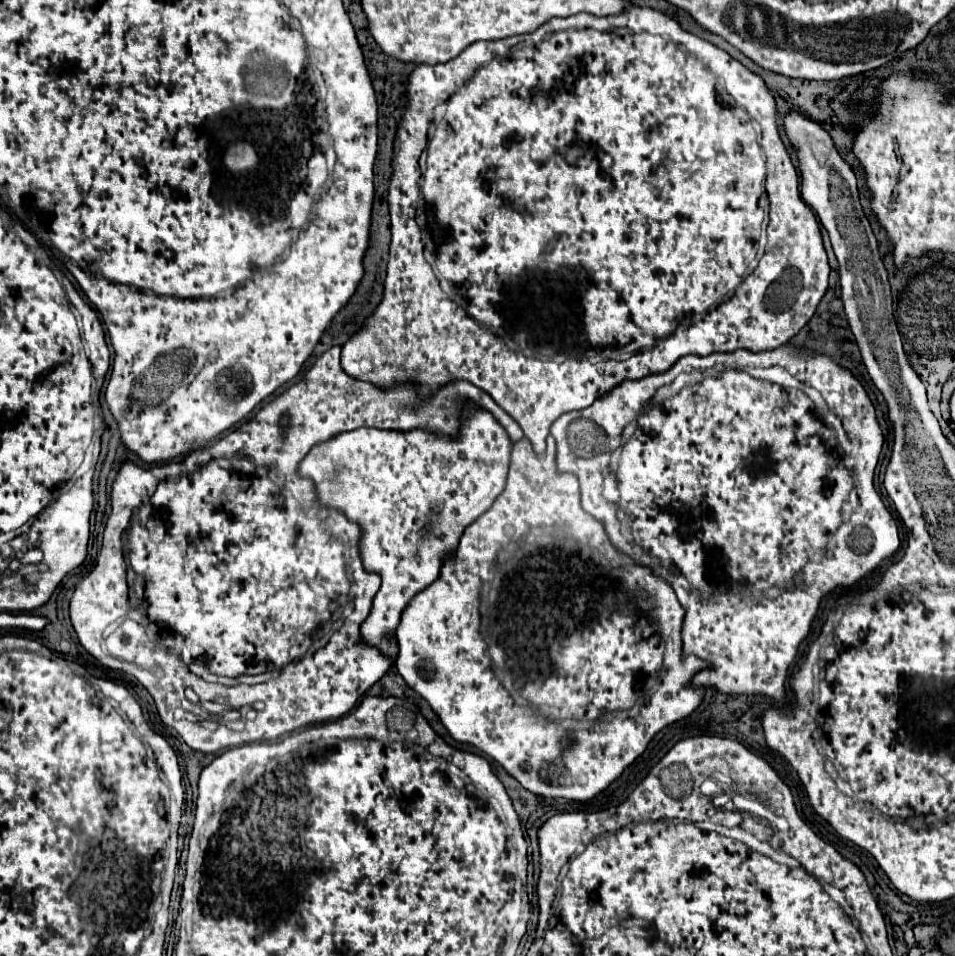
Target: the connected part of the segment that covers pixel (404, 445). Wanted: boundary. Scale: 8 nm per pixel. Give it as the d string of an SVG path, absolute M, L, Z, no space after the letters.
M468 402L462 406L462 410L460 428L454 438L428 432L426 428L408 432L360 428L354 432L340 432L330 440L316 444L298 464L298 474L314 482L318 504L344 512L348 520L356 522L362 530L358 548L360 558L366 564L364 570L378 574L382 578L382 586L374 596L368 618L360 626L360 636L364 644L376 646L392 660L396 658L398 650L396 628L404 608L418 592L436 582L444 562L458 548L458 540L466 526L480 518L480 514L492 506L496 496L506 486L512 454L512 440L508 432L488 410L480 408L478 404Z

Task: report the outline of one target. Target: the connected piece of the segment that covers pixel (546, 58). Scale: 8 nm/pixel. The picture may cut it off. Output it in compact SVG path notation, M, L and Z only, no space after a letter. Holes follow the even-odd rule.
M630 8L628 12L620 14L620 16L606 16L606 18L596 18L592 14L574 14L574 16L568 16L568 18L554 18L546 24L542 24L536 32L530 32L530 34L520 34L520 36L510 36L506 40L494 40L494 42L476 42L476 44L470 44L462 54L458 54L456 58L452 58L450 62L444 62L444 64L436 64L436 66L416 66L414 72L410 74L408 78L408 90L406 90L406 108L402 112L402 118L398 122L398 128L396 128L396 136L394 136L394 154L392 154L392 176L390 176L390 192L388 192L388 206L390 206L390 218L392 218L392 242L390 242L390 258L388 258L388 268L386 268L386 280L384 280L384 294L382 294L382 300L380 304L376 306L376 310L366 318L366 322L362 324L362 328L346 342L346 346L342 346L342 368L358 378L358 380L368 380L372 384L378 384L382 388L386 386L392 386L394 382L406 382L406 380L416 380L422 384L422 394L430 394L434 390L438 390L442 384L450 382L450 380L468 380L472 382L474 386L482 388L484 392L488 392L524 430L524 436L532 442L534 450L538 454L542 454L546 450L546 436L548 436L548 430L550 430L550 424L562 416L564 412L570 412L570 410L582 410L586 406L590 406L594 402L594 398L600 398L604 392L612 390L616 384L620 384L622 380L638 380L638 378L644 378L648 374L654 374L654 372L664 372L668 370L680 356L686 356L686 354L698 354L698 356L708 356L712 352L734 352L738 348L746 348L746 350L752 350L752 352L760 352L760 350L774 350L782 344L786 344L792 336L798 334L798 330L814 316L822 296L826 294L828 290L828 276L830 276L830 264L828 264L828 256L826 256L826 250L822 246L822 234L820 234L820 224L814 216L814 210L804 202L802 194L800 194L800 178L798 178L798 172L796 172L796 166L790 158L790 150L786 148L786 144L782 142L780 134L778 134L778 106L776 106L776 100L774 100L774 94L770 92L770 88L766 86L766 82L750 72L744 64L740 64L738 60L734 60L732 56L728 56L728 52L716 48L714 44L698 38L696 34L688 32L676 22L672 20L670 16L662 14L662 12L656 12L652 8ZM420 154L426 154L426 168L424 168L424 186L420 186L418 190L418 178L420 178ZM418 192L420 192L420 198L424 198L424 206L420 206L420 218L416 218L416 202L418 202ZM768 226L768 240L767 233L762 233L762 229L766 229ZM766 235L766 243L768 241L768 246L763 245L761 242L761 236ZM766 246L766 252L764 256L760 258L760 262L757 265L757 251L761 247ZM434 266L438 268L440 276L452 286L452 298L450 300L440 284L438 284L438 278L433 270ZM622 352L628 352L632 354L628 360L606 360L606 362L598 362L598 364L590 364L588 358L590 356L604 356L604 358L610 358L612 354L622 354Z

